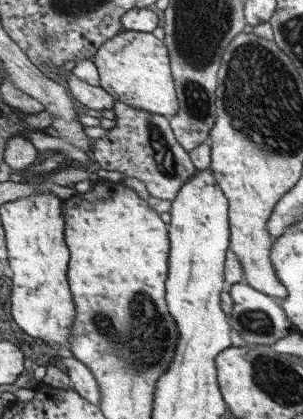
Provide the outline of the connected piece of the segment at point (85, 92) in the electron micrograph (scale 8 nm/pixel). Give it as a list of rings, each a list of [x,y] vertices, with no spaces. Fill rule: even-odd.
[[[72,71],[64,76],[67,77],[72,94],[74,94],[81,103],[98,111],[113,110],[118,99],[106,88],[95,86],[83,80]]]

